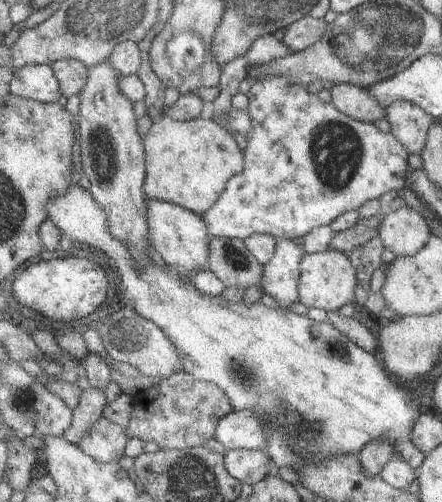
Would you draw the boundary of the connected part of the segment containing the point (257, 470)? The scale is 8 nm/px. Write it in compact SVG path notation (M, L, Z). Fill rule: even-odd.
M228 449L225 465L234 478L243 483L255 485L269 475L270 457L256 449Z

